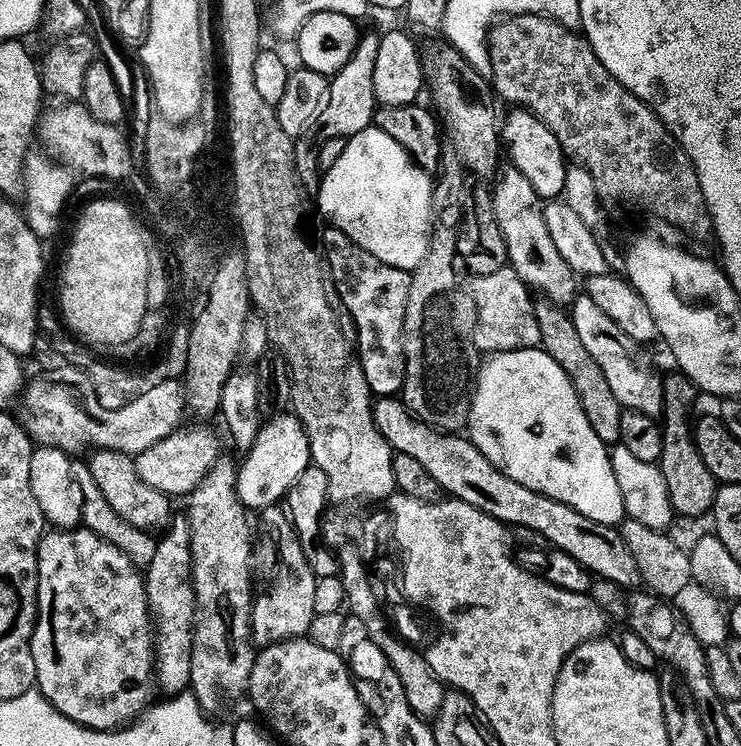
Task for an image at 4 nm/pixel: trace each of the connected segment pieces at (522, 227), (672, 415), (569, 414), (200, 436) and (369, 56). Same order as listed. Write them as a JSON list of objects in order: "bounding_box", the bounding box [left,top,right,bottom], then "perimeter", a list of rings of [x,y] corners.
[{"bounding_box":[491,166,578,305],"perimeter":[[[513,166],[505,167],[495,180],[496,188],[491,189],[492,205],[500,229],[506,238],[508,264],[512,271],[521,276],[525,284],[545,292],[548,295],[547,299],[554,304],[571,305],[578,296],[578,291],[576,292],[578,273],[570,266],[570,262],[566,262],[566,258],[555,245],[554,238],[550,236],[550,226],[544,217],[542,197],[534,190],[534,186],[530,186],[526,174],[522,174]]]},{"bounding_box":[658,370,718,516],"perimeter":[[[672,370],[672,373],[662,380],[664,386],[664,410],[662,413],[662,454],[658,467],[662,478],[666,480],[668,498],[672,503],[673,513],[680,516],[700,516],[709,511],[716,497],[718,481],[712,477],[710,470],[706,470],[706,462],[696,449],[696,443],[690,431],[686,416],[688,404],[692,404],[698,397],[698,389],[683,372]]]},{"bounding_box":[466,347,625,526],"perimeter":[[[543,347],[519,348],[513,352],[497,352],[489,355],[481,363],[480,371],[476,374],[474,391],[468,410],[466,432],[472,444],[478,446],[478,450],[482,450],[482,454],[486,454],[486,458],[490,458],[490,462],[494,466],[498,466],[506,475],[514,478],[514,482],[522,482],[522,486],[530,486],[530,490],[546,494],[550,498],[578,510],[578,514],[596,521],[601,526],[616,526],[619,525],[619,520],[625,519],[624,503],[621,491],[618,490],[618,478],[614,478],[609,449],[600,441],[598,434],[594,434],[594,430],[590,430],[590,422],[586,422],[586,414],[582,414],[582,406],[570,386],[570,378],[562,370],[562,366],[558,366],[558,362],[554,362],[554,358],[550,358],[550,354],[544,351]]]},{"bounding_box":[134,426,220,498],"perimeter":[[[181,426],[166,438],[146,446],[141,452],[135,453],[134,461],[138,478],[146,482],[146,486],[154,486],[154,490],[162,490],[170,498],[187,497],[210,470],[212,461],[217,459],[216,447],[220,440],[208,428],[187,428]]]},{"bounding_box":[315,31,380,136],"perimeter":[[[365,31],[360,41],[354,46],[354,54],[350,54],[350,62],[342,66],[330,77],[328,82],[328,101],[322,110],[322,114],[316,119],[315,131],[324,132],[329,136],[352,136],[373,127],[372,119],[378,107],[374,94],[374,58],[378,58],[378,42],[380,36],[377,33]]]}]

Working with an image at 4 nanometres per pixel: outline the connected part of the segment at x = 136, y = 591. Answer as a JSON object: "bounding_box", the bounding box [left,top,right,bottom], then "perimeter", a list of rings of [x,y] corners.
{"bounding_box":[30,526,154,730],"perimeter":[[[77,526],[48,530],[41,535],[36,546],[36,586],[36,624],[32,628],[30,654],[36,671],[34,684],[40,695],[66,718],[86,728],[115,730],[127,725],[153,699],[154,621],[144,593],[144,576],[118,546]]]}

